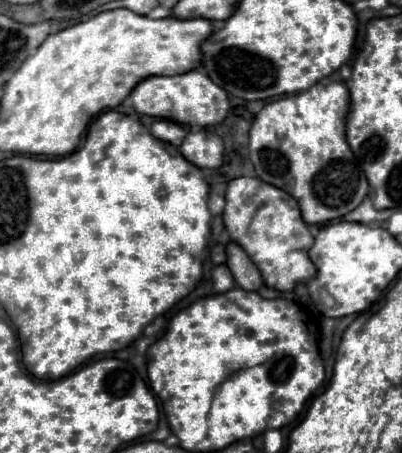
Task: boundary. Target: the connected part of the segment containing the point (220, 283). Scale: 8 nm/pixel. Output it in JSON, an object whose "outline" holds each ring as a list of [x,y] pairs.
{"outline":[[[217,265],[213,269],[213,289],[217,293],[225,293],[233,287],[235,287],[235,281],[233,281],[233,275],[231,275],[229,267],[227,265]]]}

